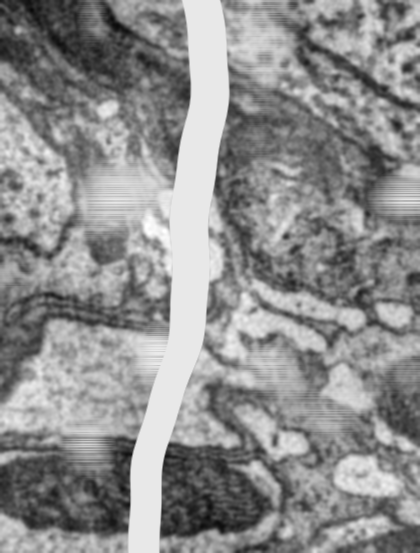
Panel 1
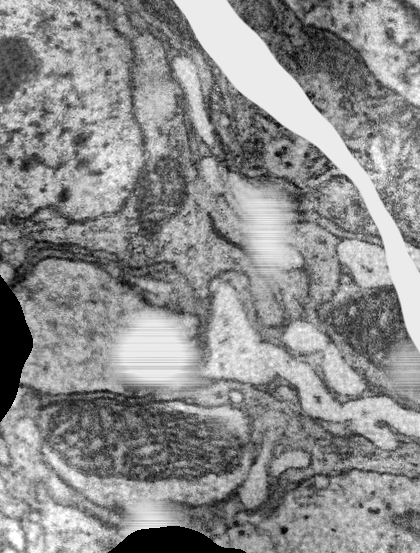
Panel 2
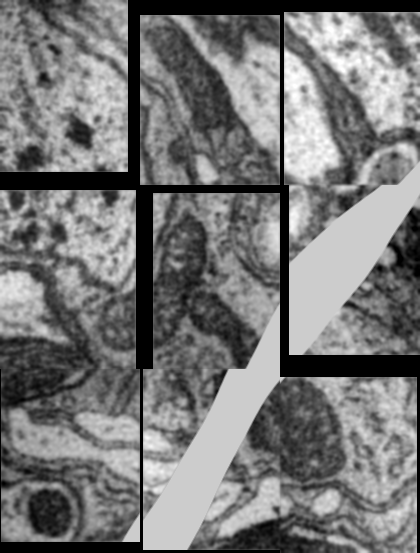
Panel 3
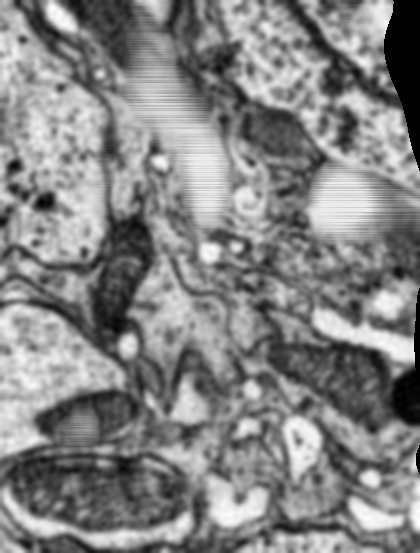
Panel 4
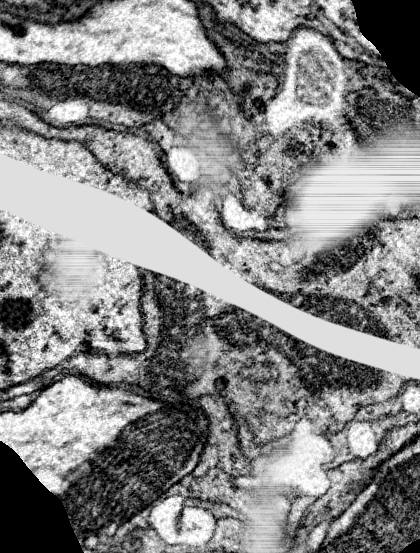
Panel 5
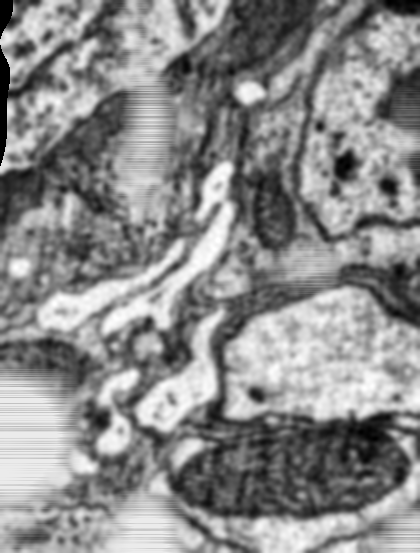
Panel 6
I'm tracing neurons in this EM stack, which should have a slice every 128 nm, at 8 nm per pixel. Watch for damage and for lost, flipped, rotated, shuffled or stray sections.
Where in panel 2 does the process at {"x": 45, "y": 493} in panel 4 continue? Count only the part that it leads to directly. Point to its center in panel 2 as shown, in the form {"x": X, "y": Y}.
{"x": 138, "y": 457}

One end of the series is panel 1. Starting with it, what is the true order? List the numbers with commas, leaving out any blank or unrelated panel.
1, 6, 2, 4, 5, 3

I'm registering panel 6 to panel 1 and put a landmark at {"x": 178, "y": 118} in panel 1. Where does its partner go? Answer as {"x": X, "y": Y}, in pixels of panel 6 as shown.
{"x": 197, "y": 103}

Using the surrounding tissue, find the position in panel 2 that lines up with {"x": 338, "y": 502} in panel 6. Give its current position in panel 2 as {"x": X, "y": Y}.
{"x": 106, "y": 471}

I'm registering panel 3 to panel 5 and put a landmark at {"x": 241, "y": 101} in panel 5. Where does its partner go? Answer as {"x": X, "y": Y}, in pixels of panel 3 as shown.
{"x": 293, "y": 161}

